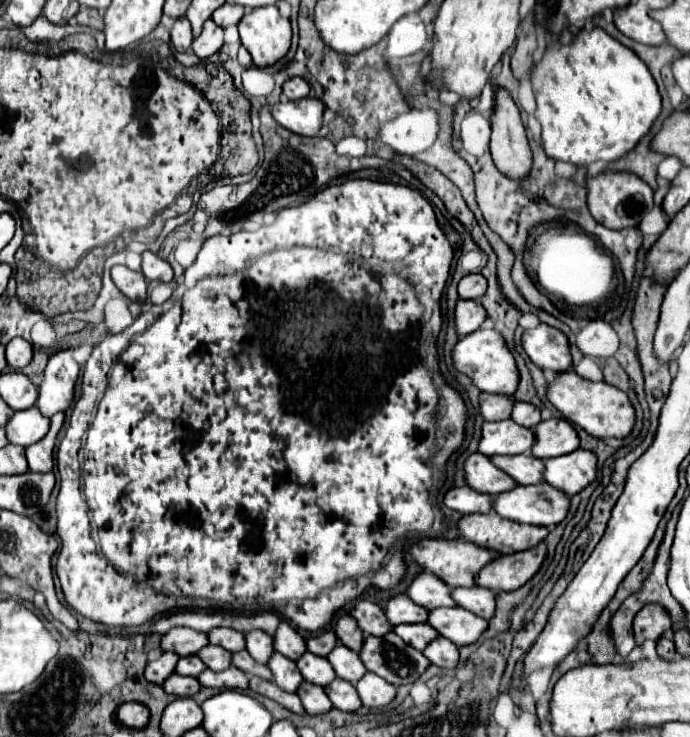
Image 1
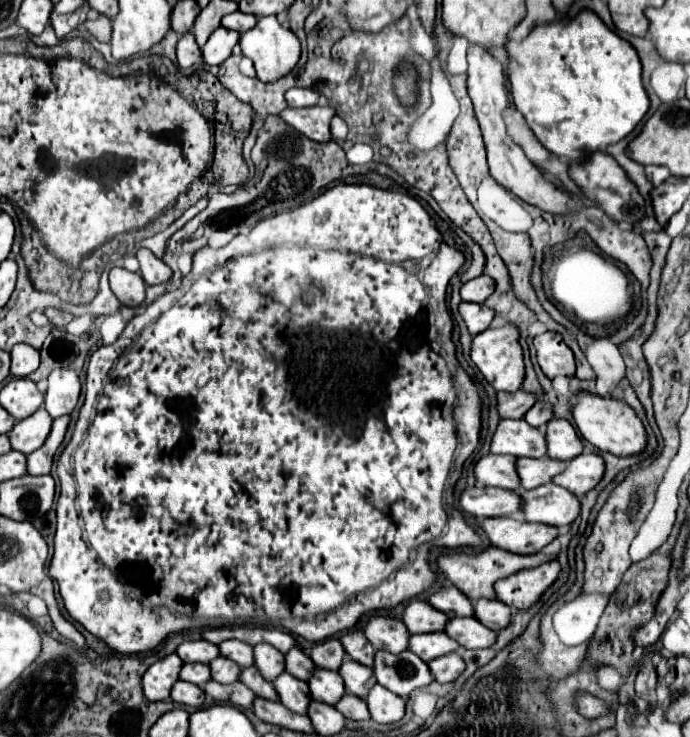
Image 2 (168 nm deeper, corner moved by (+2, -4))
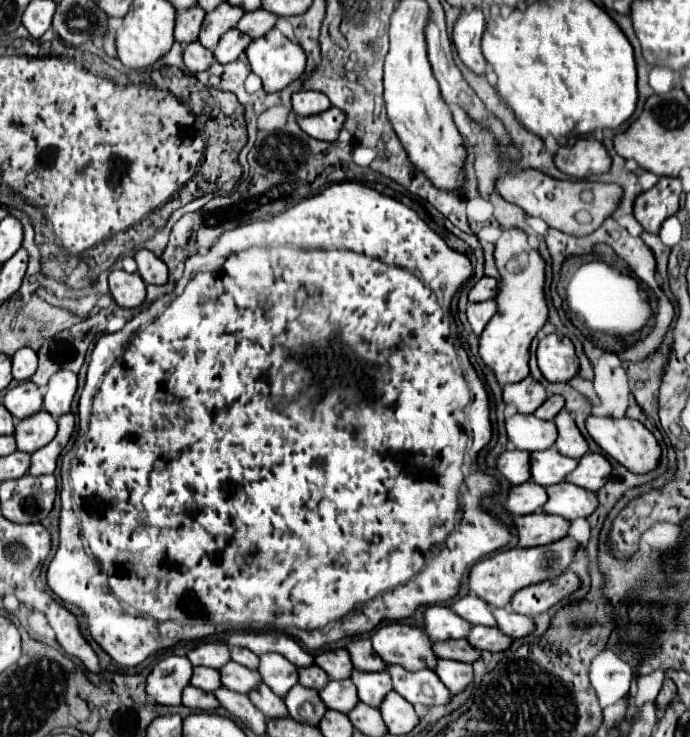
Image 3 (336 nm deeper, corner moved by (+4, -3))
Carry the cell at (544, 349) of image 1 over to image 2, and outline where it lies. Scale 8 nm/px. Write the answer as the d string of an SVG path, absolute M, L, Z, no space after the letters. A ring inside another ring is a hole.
M545 332L535 336L533 340L537 350L537 362L547 378L555 376L573 376L575 374L575 358L571 348L563 342L561 334Z

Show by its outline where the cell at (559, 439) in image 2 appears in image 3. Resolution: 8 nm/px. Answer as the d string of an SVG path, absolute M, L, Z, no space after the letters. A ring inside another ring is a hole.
M563 409L557 417L555 417L555 425L559 429L559 437L555 441L555 447L561 455L567 455L567 457L575 457L575 459L581 459L587 451L589 451L589 445L585 441L585 437L581 435L581 431L577 429L575 425L575 419L571 417L571 413L567 409Z

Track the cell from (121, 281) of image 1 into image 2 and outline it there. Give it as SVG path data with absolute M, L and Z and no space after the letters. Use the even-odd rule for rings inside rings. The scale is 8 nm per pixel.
M111 268L109 284L113 294L119 298L123 306L137 308L145 300L145 282L139 274L133 274L125 268Z

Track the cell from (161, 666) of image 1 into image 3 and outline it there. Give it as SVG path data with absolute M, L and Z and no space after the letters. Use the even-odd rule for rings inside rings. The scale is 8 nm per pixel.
M169 655L155 665L147 679L147 693L159 705L181 705L183 689L189 685L193 665L187 657Z

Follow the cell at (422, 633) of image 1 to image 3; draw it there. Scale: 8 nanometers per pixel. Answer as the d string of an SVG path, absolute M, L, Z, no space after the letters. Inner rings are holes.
M449 639L449 641L435 641L433 651L441 659L455 659L463 663L473 663L479 659L479 649L475 649L467 639Z

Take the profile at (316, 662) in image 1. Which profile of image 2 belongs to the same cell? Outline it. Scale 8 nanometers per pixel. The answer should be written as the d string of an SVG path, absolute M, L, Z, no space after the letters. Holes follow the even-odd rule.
M317 668L313 672L313 676L307 680L309 688L311 688L311 696L319 702L325 702L325 704L335 704L339 702L339 696L345 694L345 688L343 688L343 680L337 672L331 672L331 670L325 670L325 668Z

